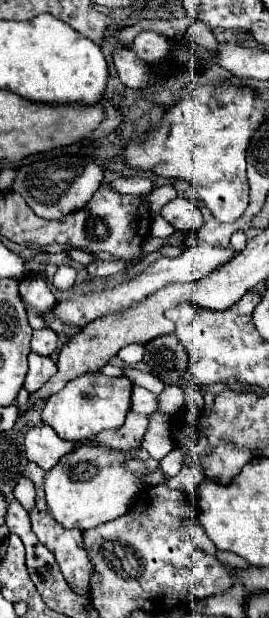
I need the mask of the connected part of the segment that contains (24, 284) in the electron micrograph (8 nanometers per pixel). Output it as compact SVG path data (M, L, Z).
M28 275L26 279L20 281L20 297L24 299L26 305L36 309L40 317L50 313L52 307L56 305L54 293L50 291L50 287L40 275Z

